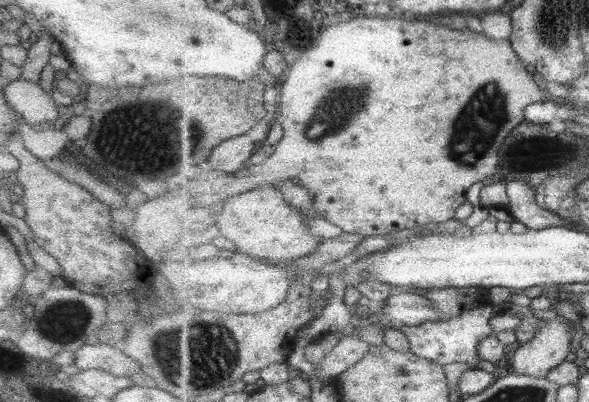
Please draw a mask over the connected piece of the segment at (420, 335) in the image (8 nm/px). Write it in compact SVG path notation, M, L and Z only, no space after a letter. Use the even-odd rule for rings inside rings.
M488 303L469 309L450 321L436 320L416 327L408 325L402 325L401 327L411 341L412 353L420 358L430 359L442 367L456 363L466 363L470 370L475 370L478 363L484 361L480 358L478 346L494 334L491 319L497 315L497 312L495 306Z

